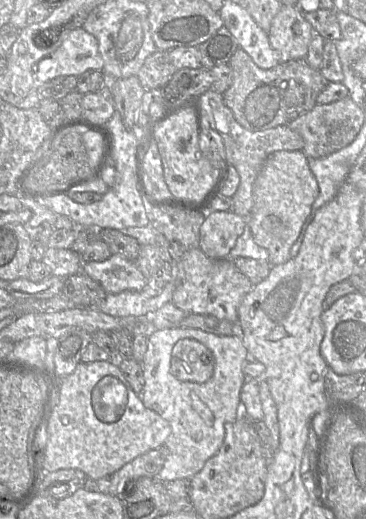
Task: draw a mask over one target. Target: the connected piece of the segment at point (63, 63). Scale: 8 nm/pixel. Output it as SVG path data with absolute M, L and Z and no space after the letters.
M83 27L72 30L59 48L36 65L36 84L59 76L80 76L88 70L103 71L97 39Z

